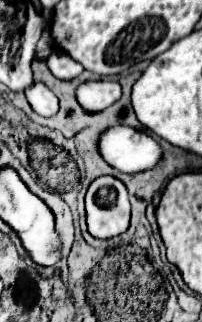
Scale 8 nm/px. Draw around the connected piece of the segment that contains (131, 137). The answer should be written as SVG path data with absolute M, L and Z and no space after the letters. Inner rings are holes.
M124 125L106 129L100 135L98 149L108 165L124 173L152 169L162 157L160 145L148 133Z

